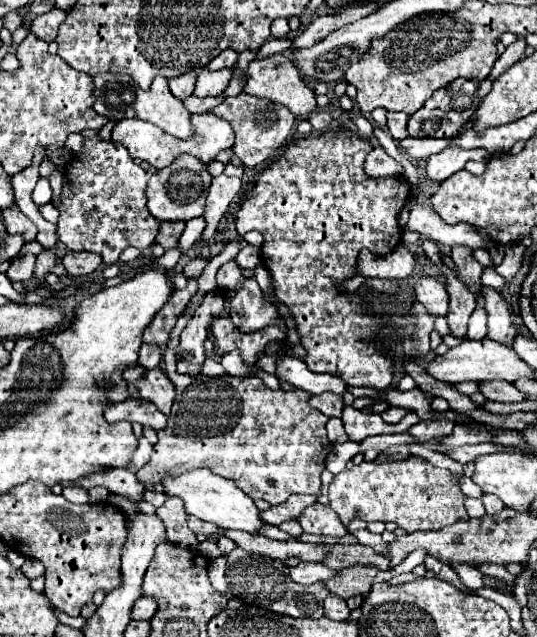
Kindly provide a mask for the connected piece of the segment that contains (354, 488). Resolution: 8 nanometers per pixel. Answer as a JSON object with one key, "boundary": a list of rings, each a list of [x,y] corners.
{"boundary":[[[415,455],[385,465],[363,461],[361,465],[355,465],[335,475],[329,485],[329,505],[345,525],[355,517],[383,523],[393,521],[407,533],[439,531],[457,521],[467,521],[469,515],[463,505],[465,499],[467,497],[451,471],[439,469],[427,459]]]}

